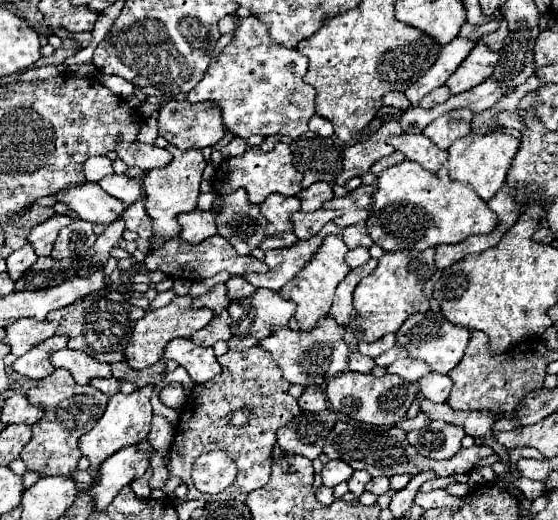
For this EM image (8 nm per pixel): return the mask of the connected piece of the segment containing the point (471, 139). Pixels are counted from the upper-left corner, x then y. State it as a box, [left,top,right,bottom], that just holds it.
[437,131,519,201]

